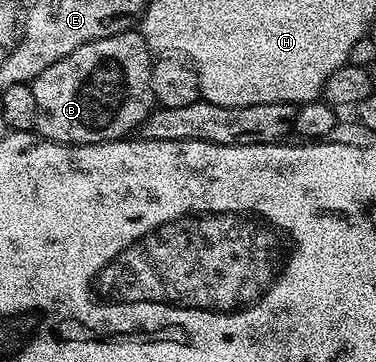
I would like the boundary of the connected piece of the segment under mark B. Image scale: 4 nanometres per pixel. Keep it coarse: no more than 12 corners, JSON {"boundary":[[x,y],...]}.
{"boundary":[[138,30],[89,41],[30,84],[35,131],[114,143],[156,106]]}

